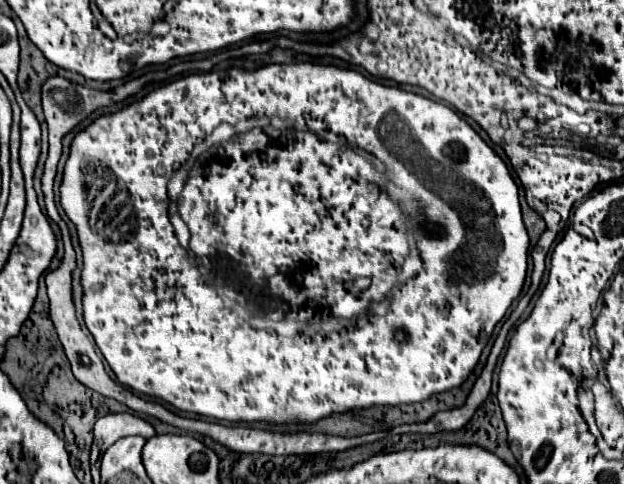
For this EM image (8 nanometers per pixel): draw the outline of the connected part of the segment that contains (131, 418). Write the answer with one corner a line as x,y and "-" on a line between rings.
112,413
112,415
100,417
94,425
94,441
92,441
94,465
100,465
104,451
126,435
140,435
150,439
156,435
156,431
148,421
132,413

